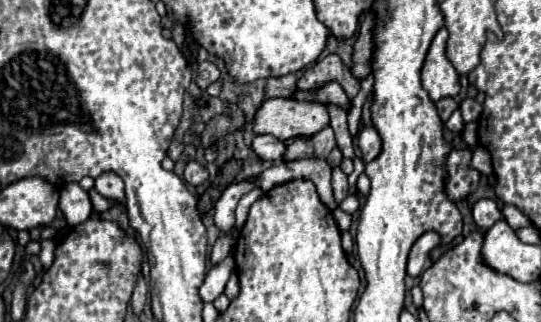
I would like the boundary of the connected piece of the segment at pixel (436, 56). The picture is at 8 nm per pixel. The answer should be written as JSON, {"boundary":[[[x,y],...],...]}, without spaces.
{"boundary":[[[440,28],[430,44],[422,68],[422,86],[434,102],[446,96],[456,96],[460,92],[460,76],[454,70],[452,62],[446,58],[446,40],[448,40],[448,30]]]}

